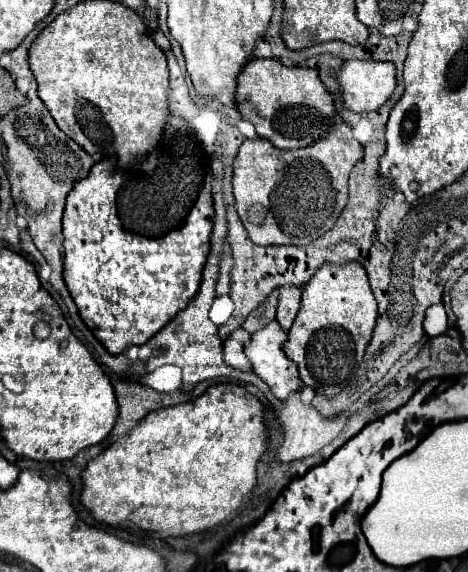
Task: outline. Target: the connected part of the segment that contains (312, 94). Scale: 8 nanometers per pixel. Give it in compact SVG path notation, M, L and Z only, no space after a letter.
M251 58L237 76L235 106L243 120L251 122L261 138L267 138L277 148L305 148L325 136L331 120L337 116L333 98L319 80L313 68L287 68L279 60Z

